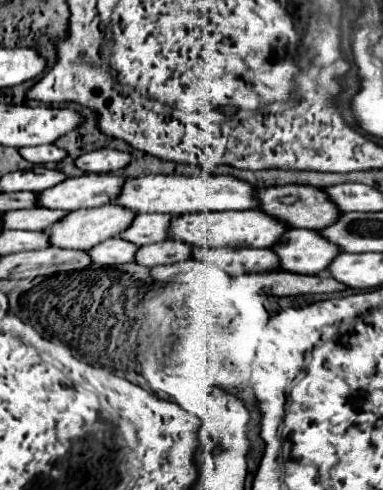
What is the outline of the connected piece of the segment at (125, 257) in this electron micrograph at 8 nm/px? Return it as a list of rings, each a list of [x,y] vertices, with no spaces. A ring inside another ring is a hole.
[[[107,239],[105,243],[99,243],[97,247],[91,247],[85,253],[97,265],[121,265],[129,263],[137,249],[139,247],[133,243],[125,243],[121,239]]]

